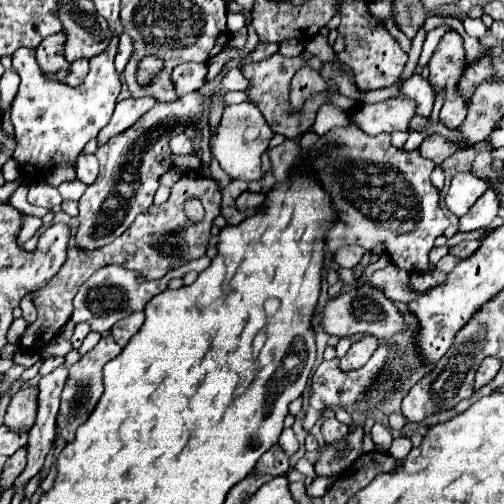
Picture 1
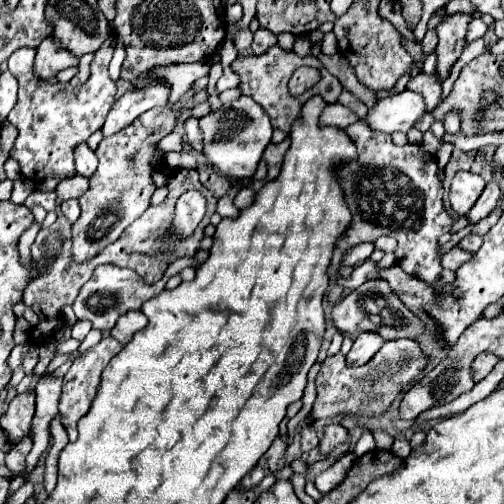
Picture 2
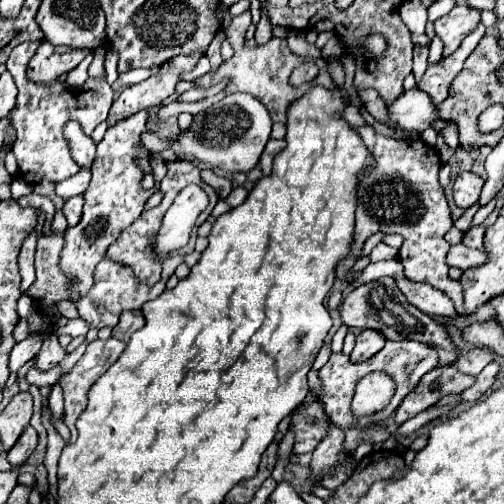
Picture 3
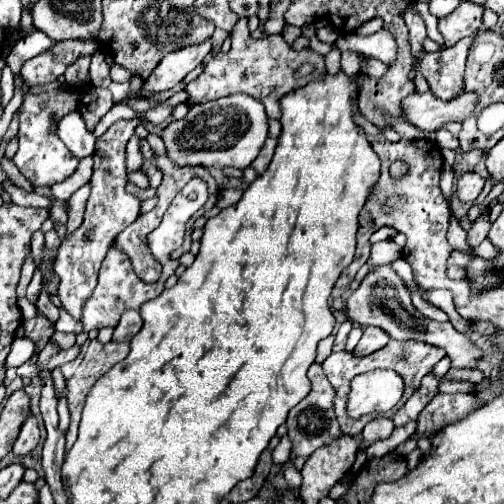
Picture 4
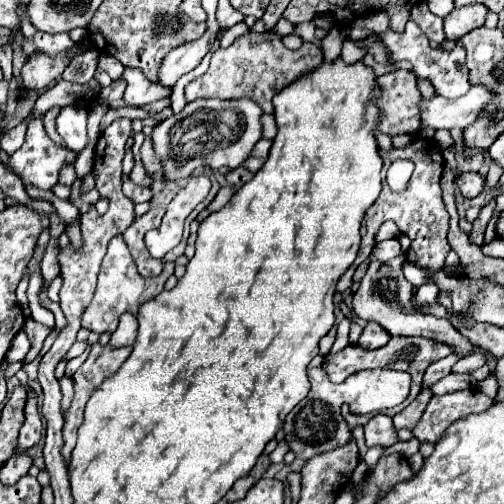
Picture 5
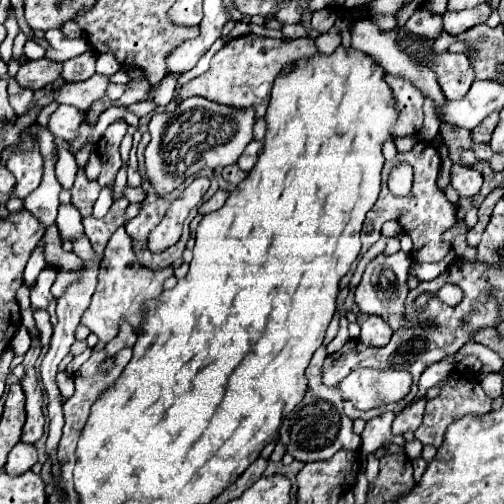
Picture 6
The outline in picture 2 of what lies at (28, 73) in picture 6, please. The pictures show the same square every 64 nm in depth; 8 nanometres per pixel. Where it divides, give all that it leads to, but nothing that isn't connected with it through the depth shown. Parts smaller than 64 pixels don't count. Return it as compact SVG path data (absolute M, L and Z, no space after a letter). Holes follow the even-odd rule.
M44 38L42 44L36 48L36 58L34 58L34 72L42 80L52 80L60 70L76 66L78 56L56 44L52 38Z

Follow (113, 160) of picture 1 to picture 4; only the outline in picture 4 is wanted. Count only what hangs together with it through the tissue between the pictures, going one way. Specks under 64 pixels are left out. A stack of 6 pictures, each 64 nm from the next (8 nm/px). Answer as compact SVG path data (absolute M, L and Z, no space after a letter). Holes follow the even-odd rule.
M118 120L114 122L98 140L96 140L96 152L94 152L94 172L92 172L92 194L86 202L84 222L82 226L72 234L66 236L60 244L54 270L60 278L58 296L62 300L62 308L74 318L80 320L84 302L88 296L92 296L96 288L96 276L100 270L100 264L106 256L108 246L116 240L116 236L128 228L136 218L140 210L140 200L126 192L126 166L124 166L124 154L126 154L126 142L134 134L134 128L140 124L140 120Z

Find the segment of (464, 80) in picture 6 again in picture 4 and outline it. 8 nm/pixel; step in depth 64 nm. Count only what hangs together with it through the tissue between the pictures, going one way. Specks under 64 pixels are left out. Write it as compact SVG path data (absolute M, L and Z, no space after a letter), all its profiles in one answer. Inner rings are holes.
M376 32L372 36L354 36L354 34L342 34L336 40L336 46L340 50L354 50L362 52L364 56L374 56L378 60L394 62L398 56L398 44L396 38L388 32ZM410 36L410 52L412 58L420 56L416 64L428 80L430 90L442 100L452 100L464 94L464 64L472 40L462 38L458 44L440 52L426 52L422 42L424 36Z

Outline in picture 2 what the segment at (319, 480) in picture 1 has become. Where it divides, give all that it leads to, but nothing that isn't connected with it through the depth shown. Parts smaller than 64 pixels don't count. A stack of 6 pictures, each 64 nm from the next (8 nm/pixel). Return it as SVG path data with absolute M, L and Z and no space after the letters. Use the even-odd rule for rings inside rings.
M351 452L318 475L314 481L318 491L324 495L336 488L345 479L356 459L357 456Z

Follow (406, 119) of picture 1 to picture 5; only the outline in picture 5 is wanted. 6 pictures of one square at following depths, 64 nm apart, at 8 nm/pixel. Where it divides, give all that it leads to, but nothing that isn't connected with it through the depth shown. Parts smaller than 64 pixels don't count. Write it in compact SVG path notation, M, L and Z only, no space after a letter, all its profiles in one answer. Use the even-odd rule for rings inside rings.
M476 84L470 88L466 96L460 96L456 100L448 100L444 96L434 96L432 100L422 100L422 126L430 126L434 130L438 128L468 128L478 120L478 116L484 112L486 104L496 96L490 88Z

